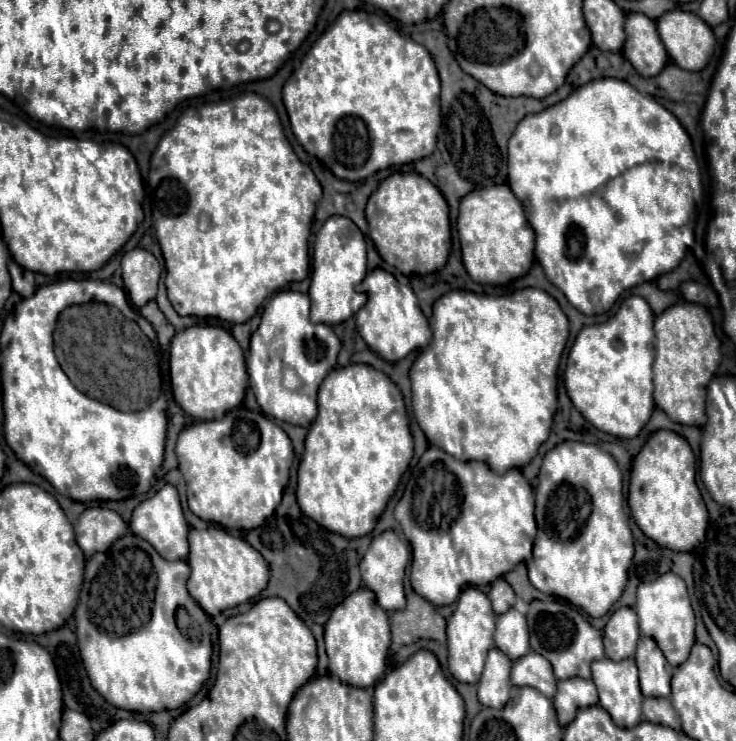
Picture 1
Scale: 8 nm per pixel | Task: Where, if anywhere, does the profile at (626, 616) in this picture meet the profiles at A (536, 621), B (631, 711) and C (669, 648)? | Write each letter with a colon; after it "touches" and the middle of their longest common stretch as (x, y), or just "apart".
A: touches (603, 643)
B: touches (618, 660)
C: touches (637, 620)

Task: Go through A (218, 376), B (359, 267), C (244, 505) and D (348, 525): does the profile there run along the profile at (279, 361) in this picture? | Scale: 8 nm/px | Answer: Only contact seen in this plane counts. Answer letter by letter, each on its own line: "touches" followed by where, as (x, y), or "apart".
A: touches (246, 369)
B: touches (310, 314)
C: touches (266, 416)
D: touches (323, 380)

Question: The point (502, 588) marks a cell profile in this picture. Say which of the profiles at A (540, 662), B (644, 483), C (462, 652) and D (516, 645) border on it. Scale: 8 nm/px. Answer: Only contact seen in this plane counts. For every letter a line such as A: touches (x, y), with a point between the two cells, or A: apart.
A: apart
B: apart
C: touches (491, 605)
D: touches (507, 611)

